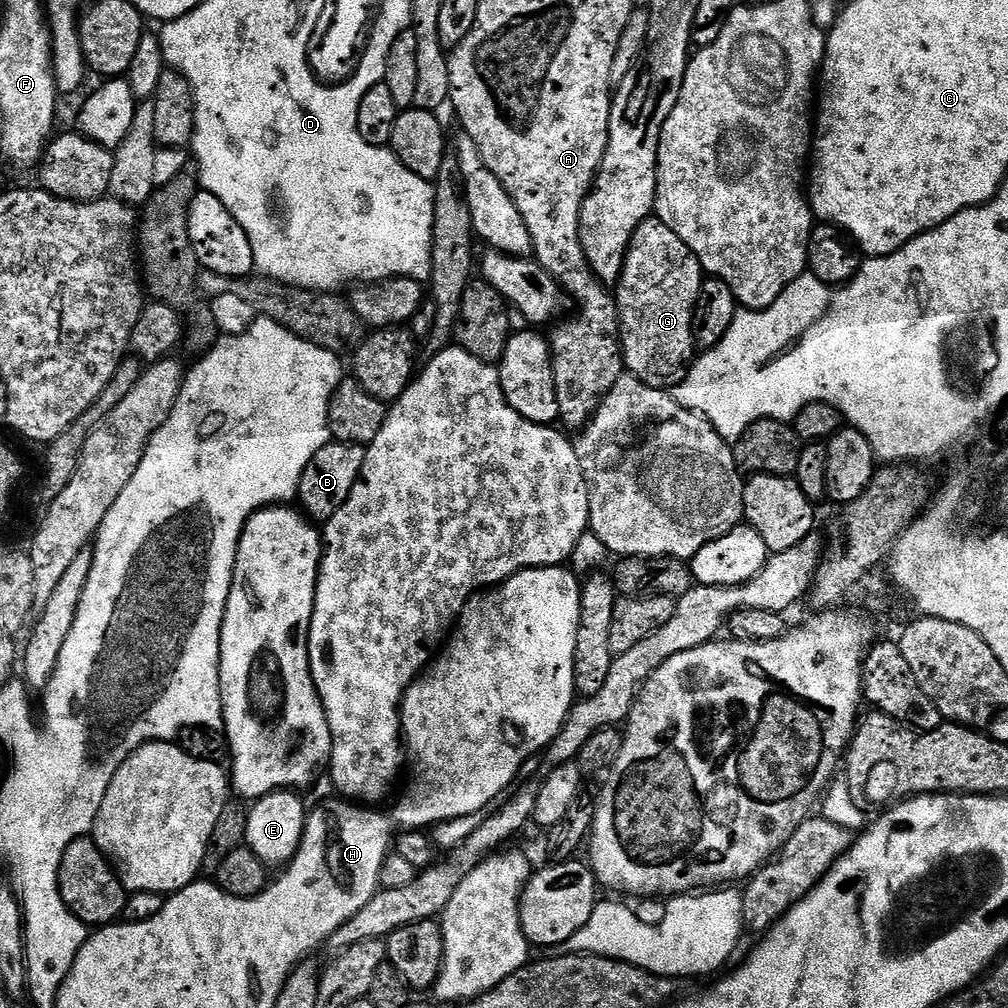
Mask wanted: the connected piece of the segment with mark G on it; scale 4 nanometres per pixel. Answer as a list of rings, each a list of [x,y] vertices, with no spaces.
[[[649,218],[642,222],[642,226],[638,226],[638,230],[634,230],[618,285],[620,345],[624,347],[625,369],[646,386],[671,390],[686,378],[694,359],[692,319],[705,279],[705,270],[690,246],[686,246],[686,242],[682,242],[682,238],[678,238],[678,234],[674,234],[666,222]]]

